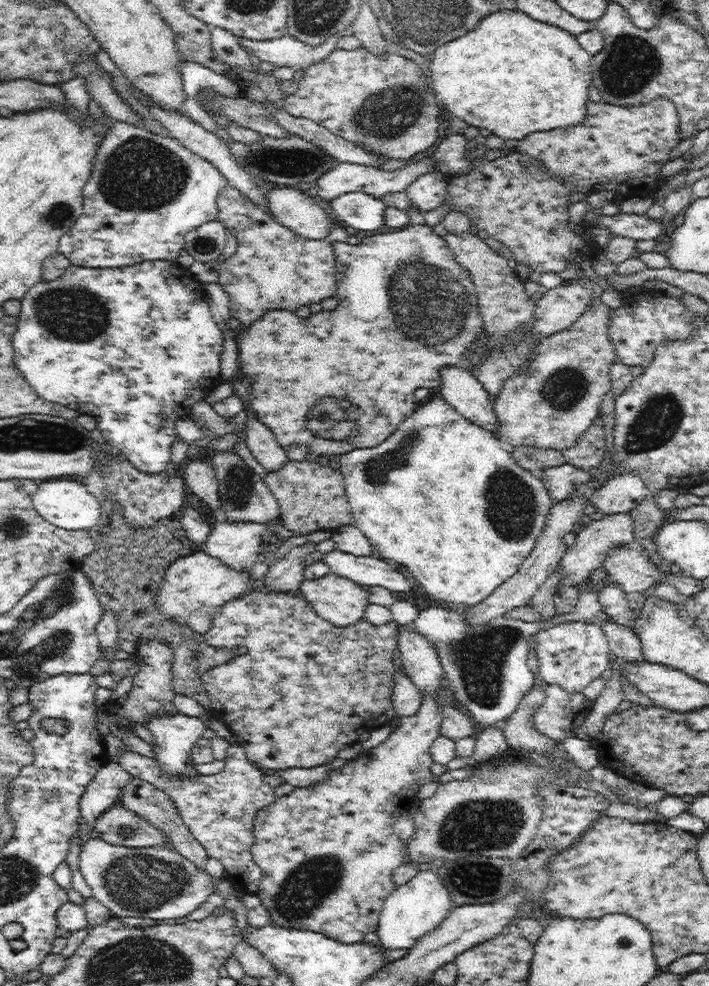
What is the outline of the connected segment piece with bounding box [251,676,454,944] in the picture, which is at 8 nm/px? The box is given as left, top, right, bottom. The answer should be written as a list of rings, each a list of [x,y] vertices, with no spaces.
[[[445,676],[445,682],[440,685],[438,692],[424,692],[421,706],[416,714],[412,716],[401,717],[400,726],[394,728],[384,742],[375,748],[365,750],[363,754],[355,759],[350,759],[339,769],[330,769],[327,777],[318,784],[307,787],[296,787],[288,796],[277,797],[267,807],[258,811],[254,823],[254,842],[252,845],[253,859],[262,871],[261,888],[258,893],[261,904],[268,910],[272,917],[272,924],[278,927],[292,928],[296,930],[310,930],[312,932],[321,932],[331,940],[336,940],[343,944],[363,943],[364,937],[368,932],[374,932],[378,929],[378,920],[388,896],[397,890],[397,885],[393,881],[394,870],[407,862],[407,849],[405,841],[400,840],[392,832],[392,825],[396,822],[402,813],[404,813],[411,803],[416,801],[416,793],[424,784],[436,780],[436,776],[430,771],[430,766],[434,762],[432,759],[431,746],[433,740],[440,736],[440,726],[443,719],[443,710],[450,706],[450,701],[454,699],[453,691],[447,686],[448,678]]]

